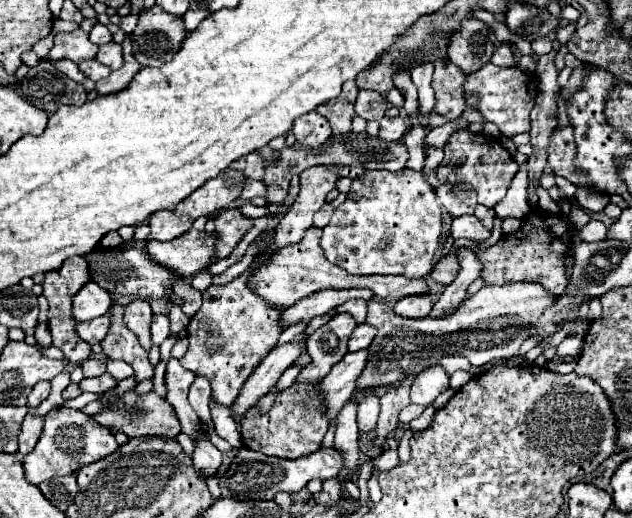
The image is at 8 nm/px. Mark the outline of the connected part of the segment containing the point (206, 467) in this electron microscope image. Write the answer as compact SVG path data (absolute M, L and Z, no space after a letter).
M201 428L201 434L195 440L195 454L193 454L193 466L195 466L195 470L203 478L215 476L219 466L221 466L221 460L223 460L223 454L209 442L209 438L205 436L205 432Z

